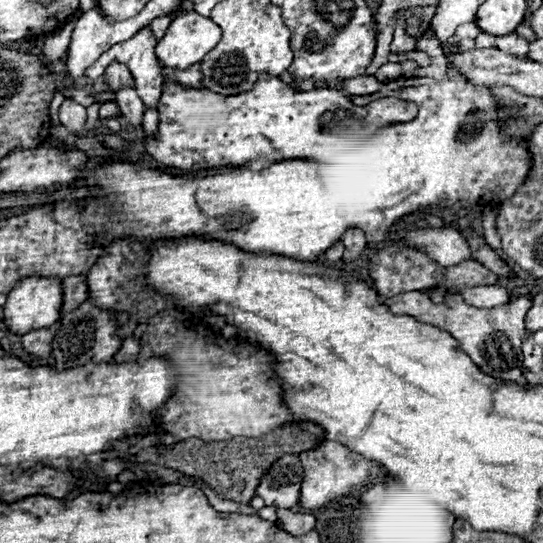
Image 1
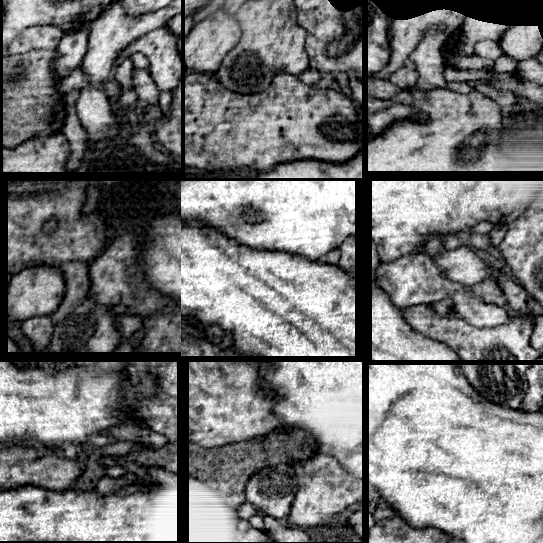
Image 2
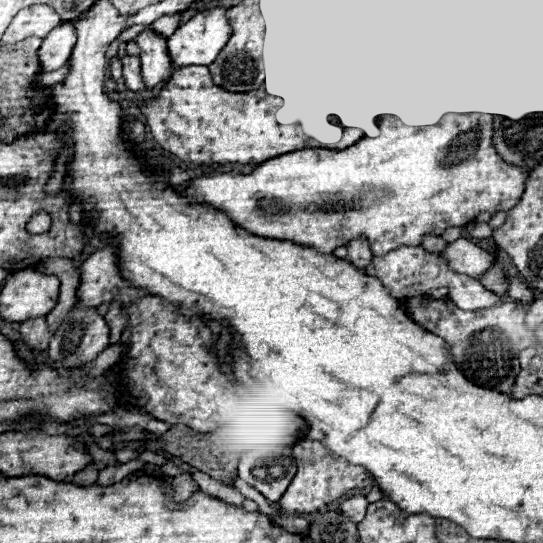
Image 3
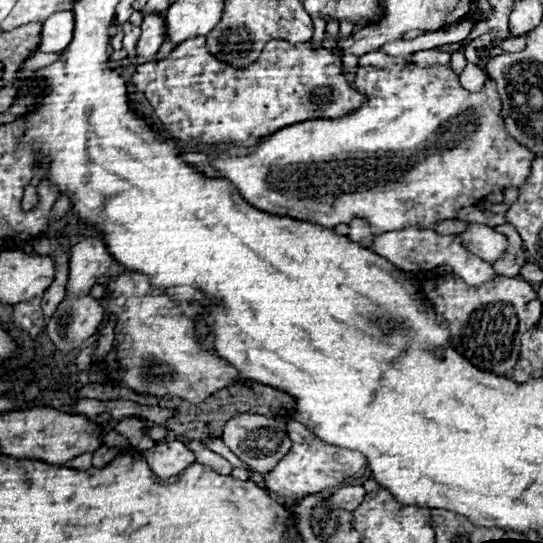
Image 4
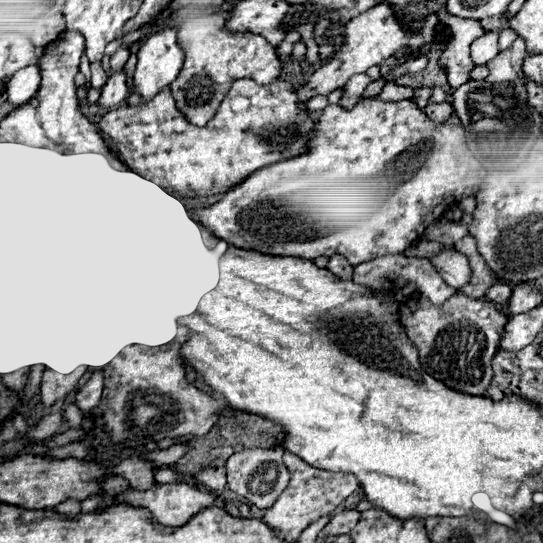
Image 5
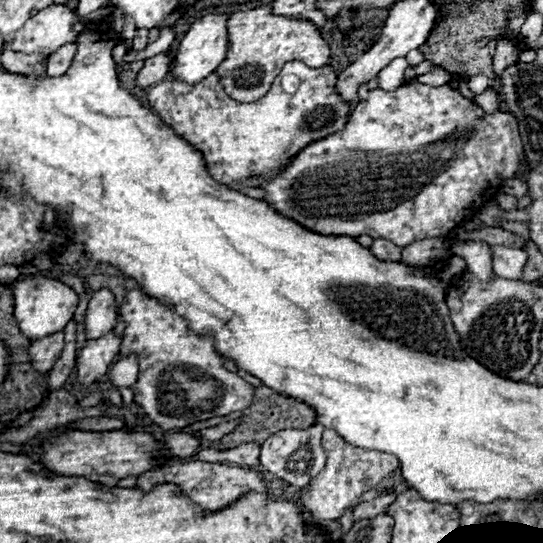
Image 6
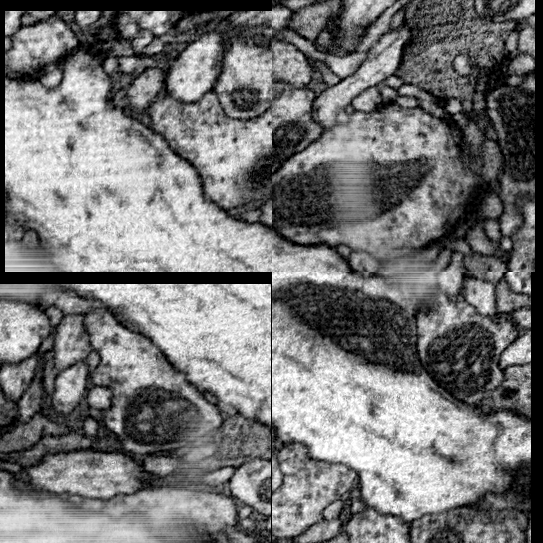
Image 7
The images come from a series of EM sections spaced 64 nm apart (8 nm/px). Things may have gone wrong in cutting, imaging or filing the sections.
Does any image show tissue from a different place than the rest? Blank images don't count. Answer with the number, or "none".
none

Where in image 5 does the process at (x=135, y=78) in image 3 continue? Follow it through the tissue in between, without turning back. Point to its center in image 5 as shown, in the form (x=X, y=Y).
(x=99, y=78)

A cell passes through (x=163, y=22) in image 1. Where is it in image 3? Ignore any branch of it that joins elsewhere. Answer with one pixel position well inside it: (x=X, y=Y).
(x=166, y=26)

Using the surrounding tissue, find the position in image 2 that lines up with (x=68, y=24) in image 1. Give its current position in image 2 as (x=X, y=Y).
(x=92, y=15)

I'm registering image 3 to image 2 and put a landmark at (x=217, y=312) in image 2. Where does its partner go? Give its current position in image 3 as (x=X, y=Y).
(x=218, y=298)

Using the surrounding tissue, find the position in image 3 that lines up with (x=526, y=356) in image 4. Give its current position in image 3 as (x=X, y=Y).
(x=522, y=377)

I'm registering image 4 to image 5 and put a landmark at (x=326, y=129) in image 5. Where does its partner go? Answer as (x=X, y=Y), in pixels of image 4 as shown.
(x=355, y=93)

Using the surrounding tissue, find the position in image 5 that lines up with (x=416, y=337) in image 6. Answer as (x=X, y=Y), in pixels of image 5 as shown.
(x=374, y=356)

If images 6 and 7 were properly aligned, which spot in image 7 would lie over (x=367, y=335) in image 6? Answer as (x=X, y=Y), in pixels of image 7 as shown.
(x=337, y=346)

